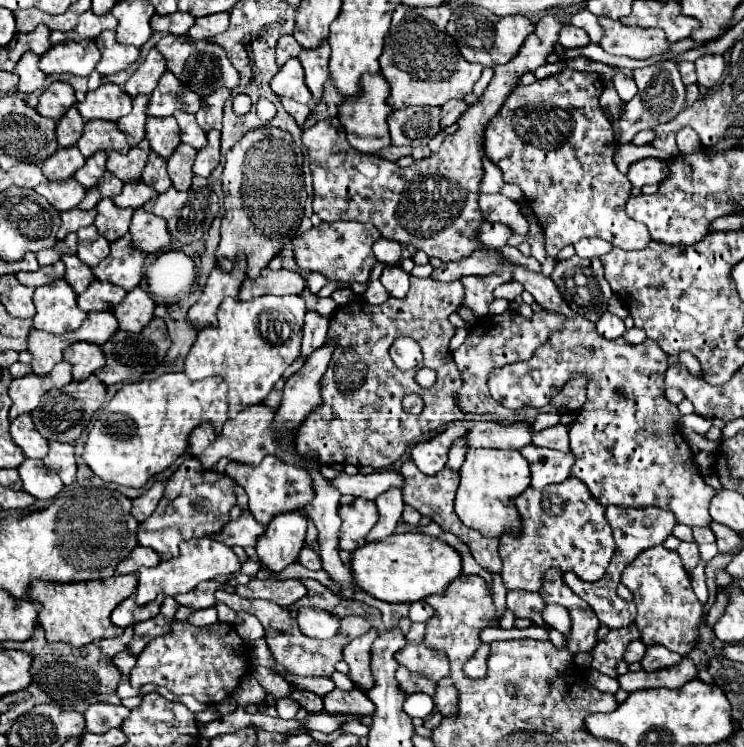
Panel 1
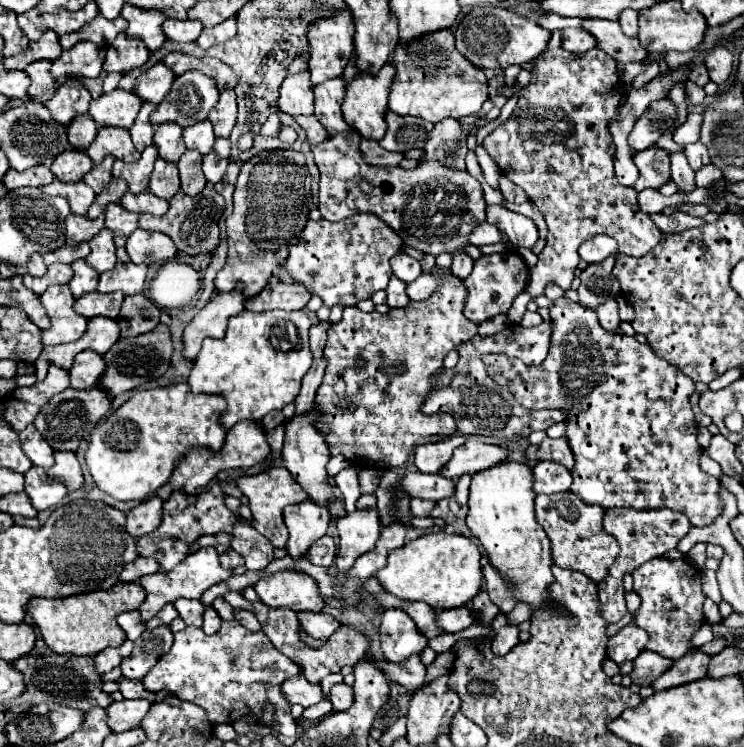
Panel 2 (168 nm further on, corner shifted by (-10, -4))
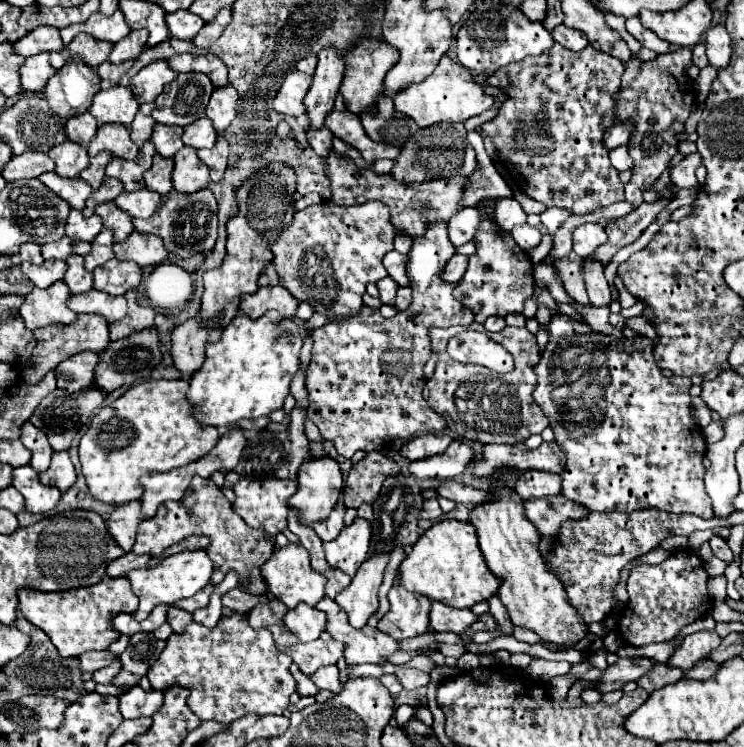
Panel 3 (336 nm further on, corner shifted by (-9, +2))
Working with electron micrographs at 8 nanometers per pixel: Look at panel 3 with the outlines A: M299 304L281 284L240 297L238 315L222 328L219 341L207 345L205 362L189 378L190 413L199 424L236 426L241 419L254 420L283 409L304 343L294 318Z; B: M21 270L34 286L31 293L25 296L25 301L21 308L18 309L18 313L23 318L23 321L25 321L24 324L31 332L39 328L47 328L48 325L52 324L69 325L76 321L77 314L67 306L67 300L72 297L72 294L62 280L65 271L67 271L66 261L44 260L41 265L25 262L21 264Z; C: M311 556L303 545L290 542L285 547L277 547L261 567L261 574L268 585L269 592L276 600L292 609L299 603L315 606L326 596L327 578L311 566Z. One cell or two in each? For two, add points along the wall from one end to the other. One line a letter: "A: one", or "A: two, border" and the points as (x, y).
A: two, border (238, 314), (255, 319), (270, 309), (274, 309), (281, 318), (293, 318)
B: two, border (62, 280), (57, 280), (45, 288), (34, 287)
C: one

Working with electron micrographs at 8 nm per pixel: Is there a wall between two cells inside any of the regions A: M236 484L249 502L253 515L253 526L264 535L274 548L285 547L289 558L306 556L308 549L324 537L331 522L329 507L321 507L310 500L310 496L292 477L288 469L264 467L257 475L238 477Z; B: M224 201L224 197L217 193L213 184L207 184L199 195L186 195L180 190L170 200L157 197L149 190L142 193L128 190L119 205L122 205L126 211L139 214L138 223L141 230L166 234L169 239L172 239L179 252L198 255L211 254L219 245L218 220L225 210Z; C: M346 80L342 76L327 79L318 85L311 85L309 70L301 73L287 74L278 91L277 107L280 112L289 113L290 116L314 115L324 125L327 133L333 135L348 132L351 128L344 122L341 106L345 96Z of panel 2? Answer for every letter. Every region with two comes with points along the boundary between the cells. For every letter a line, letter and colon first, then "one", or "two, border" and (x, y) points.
A: two, border (309, 500), (289, 504), (282, 511), (282, 520), (288, 533), (285, 546)
B: two, border (169, 200), (167, 210), (160, 215), (151, 213), (139, 214)
C: two, border (313, 86), (314, 100), (313, 114)

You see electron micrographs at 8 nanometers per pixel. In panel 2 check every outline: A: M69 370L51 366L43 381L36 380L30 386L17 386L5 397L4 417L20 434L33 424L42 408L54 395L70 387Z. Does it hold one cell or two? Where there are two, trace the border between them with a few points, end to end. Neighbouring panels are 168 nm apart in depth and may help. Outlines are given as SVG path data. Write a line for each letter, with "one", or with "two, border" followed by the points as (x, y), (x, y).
A: one

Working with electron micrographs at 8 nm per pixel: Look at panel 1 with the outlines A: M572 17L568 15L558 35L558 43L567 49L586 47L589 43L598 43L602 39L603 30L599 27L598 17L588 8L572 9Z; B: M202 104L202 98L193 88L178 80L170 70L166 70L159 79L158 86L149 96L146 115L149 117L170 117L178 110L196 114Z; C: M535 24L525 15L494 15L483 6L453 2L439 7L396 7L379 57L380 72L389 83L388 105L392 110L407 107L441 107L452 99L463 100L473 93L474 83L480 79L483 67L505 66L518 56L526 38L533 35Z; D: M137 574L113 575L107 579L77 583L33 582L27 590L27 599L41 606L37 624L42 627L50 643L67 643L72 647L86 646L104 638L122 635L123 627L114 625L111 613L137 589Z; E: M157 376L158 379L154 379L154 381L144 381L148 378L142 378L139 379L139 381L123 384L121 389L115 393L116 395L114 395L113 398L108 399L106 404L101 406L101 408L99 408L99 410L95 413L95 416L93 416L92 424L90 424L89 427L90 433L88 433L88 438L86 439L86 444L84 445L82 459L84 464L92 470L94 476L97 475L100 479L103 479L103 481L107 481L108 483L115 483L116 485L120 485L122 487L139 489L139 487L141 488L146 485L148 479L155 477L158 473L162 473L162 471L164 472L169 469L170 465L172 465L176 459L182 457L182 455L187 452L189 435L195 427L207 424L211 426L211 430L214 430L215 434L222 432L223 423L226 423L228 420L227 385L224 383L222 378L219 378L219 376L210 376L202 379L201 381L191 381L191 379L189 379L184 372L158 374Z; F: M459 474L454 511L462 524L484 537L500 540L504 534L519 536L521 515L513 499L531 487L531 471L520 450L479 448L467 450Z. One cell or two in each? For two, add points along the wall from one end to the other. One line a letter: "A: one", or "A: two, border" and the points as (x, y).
A: two, border (567, 23), (580, 27), (591, 41)
B: one
C: two, border (449, 5), (450, 14), (445, 31), (467, 61), (477, 62), (483, 66)
D: one
E: one
F: one

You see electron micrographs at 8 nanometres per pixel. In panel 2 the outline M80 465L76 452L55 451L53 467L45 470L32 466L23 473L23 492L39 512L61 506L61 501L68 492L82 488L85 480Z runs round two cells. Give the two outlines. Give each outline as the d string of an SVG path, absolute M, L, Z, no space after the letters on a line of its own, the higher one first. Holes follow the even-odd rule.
M55 451L55 462L47 473L51 479L64 484L68 492L77 491L85 481L80 465L76 452Z
M32 466L26 473L24 493L30 498L37 511L45 511L51 507L61 506L61 501L68 493L66 486L51 479L47 470Z

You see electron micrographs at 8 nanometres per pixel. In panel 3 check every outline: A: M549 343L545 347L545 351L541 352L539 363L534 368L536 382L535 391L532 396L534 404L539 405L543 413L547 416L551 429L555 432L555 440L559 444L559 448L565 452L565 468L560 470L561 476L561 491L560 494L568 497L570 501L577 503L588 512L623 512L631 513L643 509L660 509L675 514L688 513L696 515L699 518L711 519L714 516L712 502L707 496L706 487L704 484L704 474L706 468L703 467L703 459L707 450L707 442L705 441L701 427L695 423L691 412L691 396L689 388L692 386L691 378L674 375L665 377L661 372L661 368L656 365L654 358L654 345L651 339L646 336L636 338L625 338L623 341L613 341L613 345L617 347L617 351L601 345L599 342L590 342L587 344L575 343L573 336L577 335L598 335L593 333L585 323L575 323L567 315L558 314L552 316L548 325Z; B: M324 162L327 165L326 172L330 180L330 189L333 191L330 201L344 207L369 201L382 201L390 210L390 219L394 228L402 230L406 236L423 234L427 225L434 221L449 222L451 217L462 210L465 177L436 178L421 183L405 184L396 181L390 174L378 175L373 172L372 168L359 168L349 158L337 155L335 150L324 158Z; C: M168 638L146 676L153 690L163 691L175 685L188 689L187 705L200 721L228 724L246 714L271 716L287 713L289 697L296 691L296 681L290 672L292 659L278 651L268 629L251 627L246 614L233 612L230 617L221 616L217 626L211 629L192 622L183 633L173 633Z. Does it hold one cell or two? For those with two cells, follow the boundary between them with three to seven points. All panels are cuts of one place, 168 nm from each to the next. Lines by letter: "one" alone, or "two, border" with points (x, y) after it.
A: one
B: one
C: one

